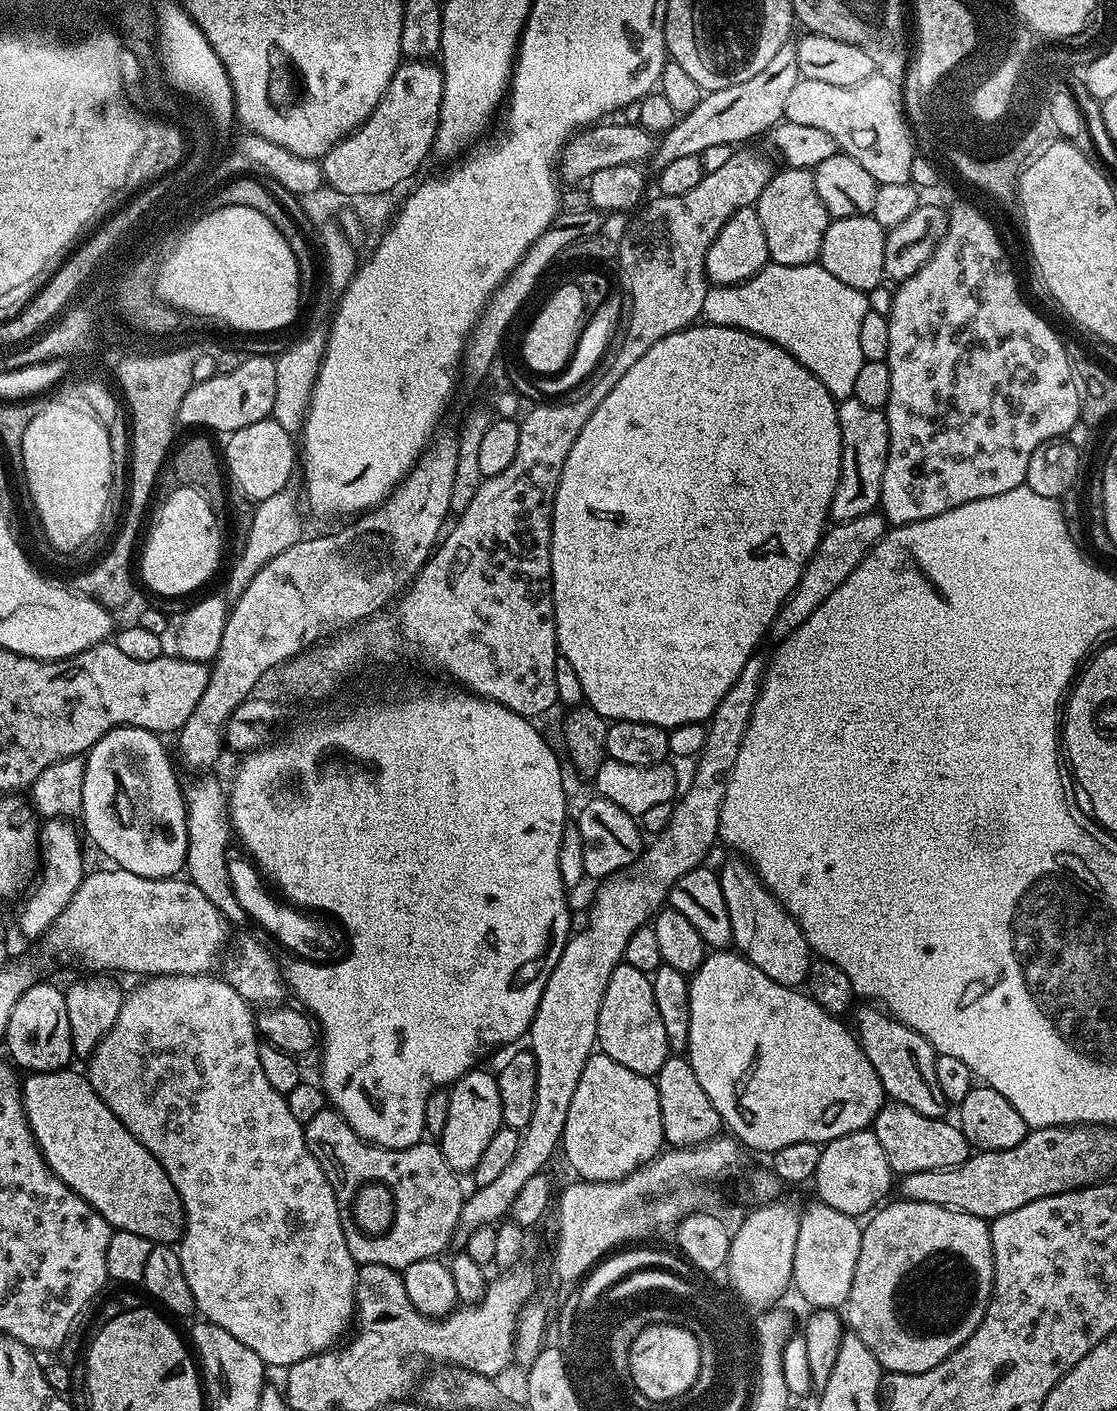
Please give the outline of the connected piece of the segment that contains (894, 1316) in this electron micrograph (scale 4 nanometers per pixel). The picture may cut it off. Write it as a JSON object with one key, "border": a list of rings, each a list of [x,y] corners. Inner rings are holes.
{"border":[[[896,1198],[893,1204],[887,1204],[877,1207],[867,1217],[868,1225],[866,1223],[863,1225],[860,1234],[860,1249],[858,1250],[858,1266],[854,1266],[854,1282],[850,1286],[846,1305],[846,1324],[851,1335],[862,1338],[862,1342],[866,1342],[870,1354],[874,1354],[874,1358],[885,1373],[922,1374],[926,1370],[938,1366],[938,1362],[942,1362],[951,1352],[958,1350],[962,1346],[962,1342],[966,1342],[966,1338],[970,1338],[970,1334],[974,1334],[974,1330],[978,1330],[978,1326],[986,1314],[988,1303],[992,1297],[992,1283],[996,1277],[994,1254],[992,1253],[992,1229],[989,1221],[983,1220],[980,1216],[960,1212],[956,1208],[943,1208],[940,1204],[914,1202],[903,1198]]]}

